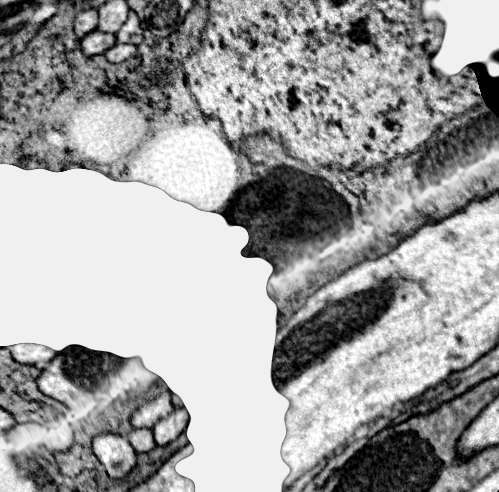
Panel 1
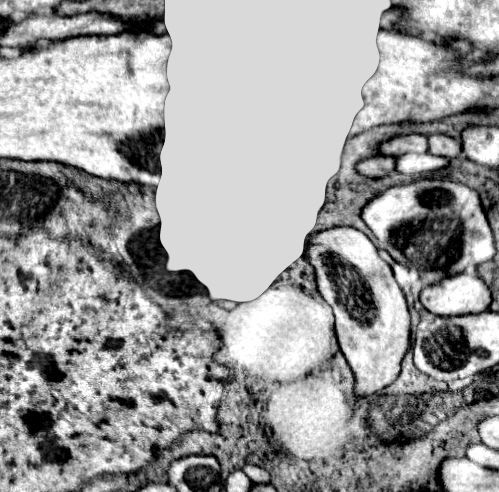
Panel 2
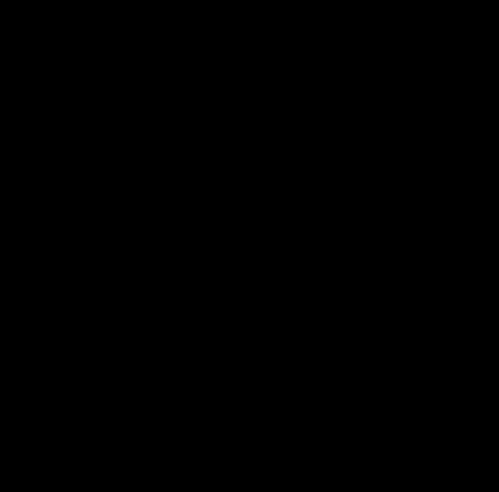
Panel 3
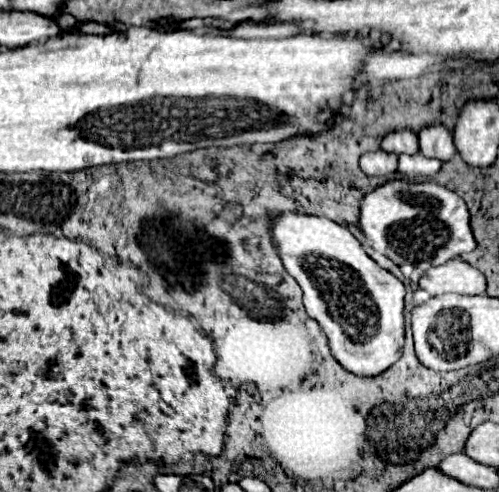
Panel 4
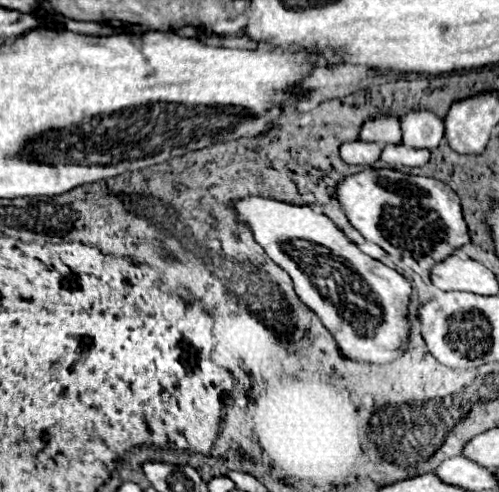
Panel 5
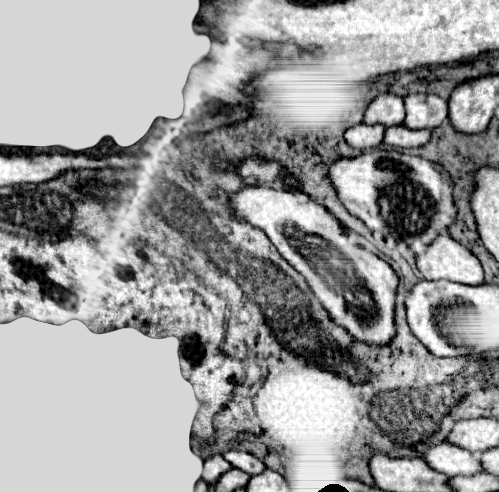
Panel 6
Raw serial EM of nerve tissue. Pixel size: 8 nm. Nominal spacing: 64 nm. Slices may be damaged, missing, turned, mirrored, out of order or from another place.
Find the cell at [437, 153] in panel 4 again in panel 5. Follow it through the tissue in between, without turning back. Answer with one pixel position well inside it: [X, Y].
[420, 130]

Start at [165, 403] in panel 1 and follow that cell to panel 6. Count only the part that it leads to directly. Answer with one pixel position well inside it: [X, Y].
[398, 136]

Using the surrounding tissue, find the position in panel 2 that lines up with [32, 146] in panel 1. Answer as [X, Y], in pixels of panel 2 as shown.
[377, 444]

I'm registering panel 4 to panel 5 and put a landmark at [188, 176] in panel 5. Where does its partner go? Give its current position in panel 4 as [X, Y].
[191, 168]

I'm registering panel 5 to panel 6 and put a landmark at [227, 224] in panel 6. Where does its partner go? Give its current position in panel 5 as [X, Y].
[209, 228]

